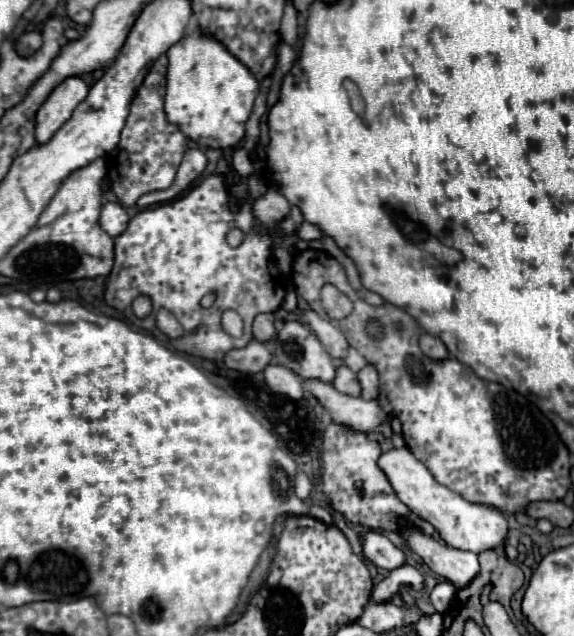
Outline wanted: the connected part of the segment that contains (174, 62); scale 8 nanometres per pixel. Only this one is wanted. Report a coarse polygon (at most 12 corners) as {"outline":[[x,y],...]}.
{"outline":[[218,40],[168,50],[166,118],[232,148],[258,80]]}

